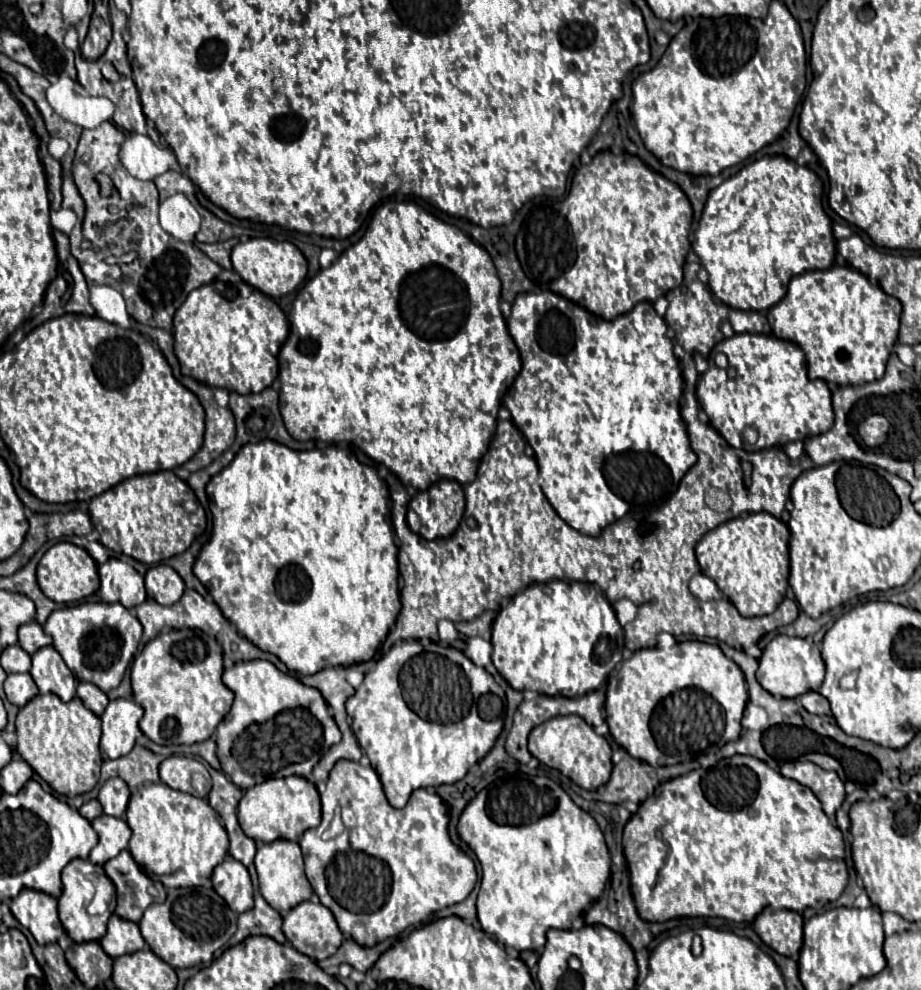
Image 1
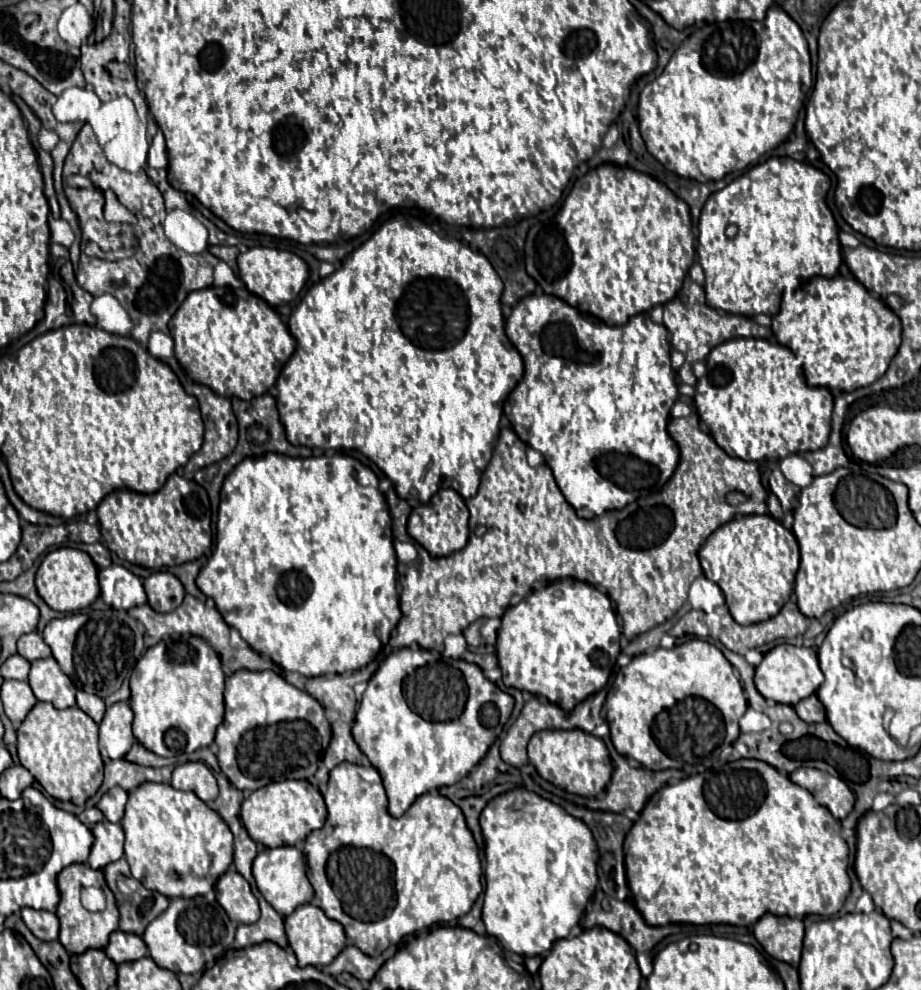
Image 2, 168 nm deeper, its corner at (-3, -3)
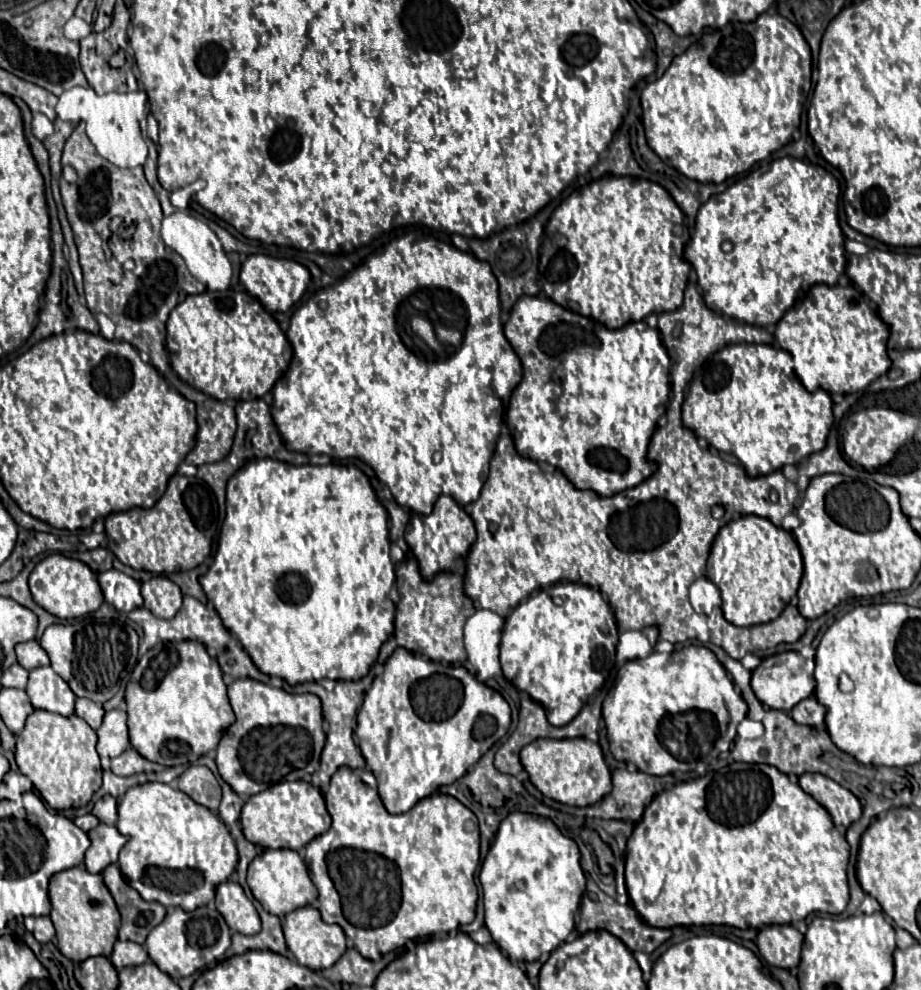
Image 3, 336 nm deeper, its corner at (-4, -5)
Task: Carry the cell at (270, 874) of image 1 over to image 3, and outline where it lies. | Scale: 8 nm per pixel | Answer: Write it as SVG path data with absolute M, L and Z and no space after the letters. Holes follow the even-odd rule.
M265 849L265 851L261 851L255 857L255 861L251 861L247 883L251 887L253 897L263 905L263 909L277 915L277 917L287 915L299 907L307 907L317 899L317 889L309 879L307 865L299 857L299 853L293 849Z

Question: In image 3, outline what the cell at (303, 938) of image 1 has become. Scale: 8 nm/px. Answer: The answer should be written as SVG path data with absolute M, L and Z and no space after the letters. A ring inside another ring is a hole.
M301 907L301 909L291 911L283 921L283 933L287 939L287 947L295 955L297 963L305 965L309 969L315 969L315 971L331 967L345 953L343 929L339 929L339 925L323 923L323 919L315 907Z

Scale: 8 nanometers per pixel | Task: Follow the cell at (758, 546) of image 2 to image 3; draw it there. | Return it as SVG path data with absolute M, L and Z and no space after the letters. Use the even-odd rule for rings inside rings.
M757 515L727 523L717 533L707 559L707 577L721 591L725 619L739 627L777 619L797 593L801 575L803 563L793 535Z

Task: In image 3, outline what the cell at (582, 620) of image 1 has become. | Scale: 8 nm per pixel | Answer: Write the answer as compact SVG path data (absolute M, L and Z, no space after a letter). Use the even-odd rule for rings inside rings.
M559 583L559 587L541 589L539 593L531 595L511 611L511 615L505 621L501 637L501 669L507 681L511 681L517 689L529 693L537 703L545 707L551 725L561 727L567 725L587 703L589 695L605 683L607 677L605 663L615 661L617 641L619 641L617 623L609 603L601 597L601 593L581 583Z

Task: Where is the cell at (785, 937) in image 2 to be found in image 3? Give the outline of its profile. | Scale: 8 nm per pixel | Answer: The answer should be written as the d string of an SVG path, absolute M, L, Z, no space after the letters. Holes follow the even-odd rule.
M767 925L757 935L761 957L775 967L793 969L799 965L803 933L793 925Z

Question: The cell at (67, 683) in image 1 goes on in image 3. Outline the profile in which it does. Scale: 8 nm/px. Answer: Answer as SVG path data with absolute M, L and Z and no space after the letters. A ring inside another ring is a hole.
M49 665L29 671L27 695L35 709L45 709L59 715L71 715L77 699L69 685Z

